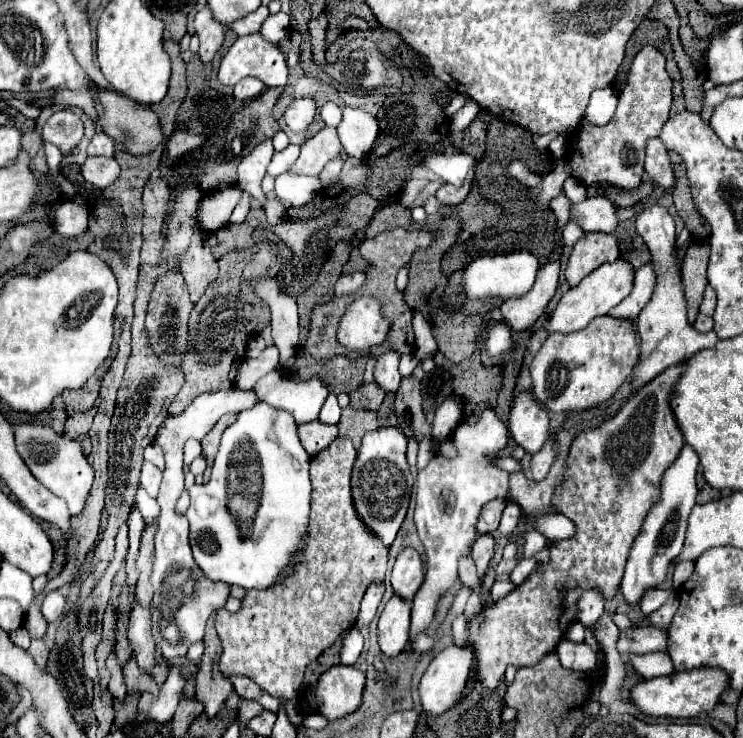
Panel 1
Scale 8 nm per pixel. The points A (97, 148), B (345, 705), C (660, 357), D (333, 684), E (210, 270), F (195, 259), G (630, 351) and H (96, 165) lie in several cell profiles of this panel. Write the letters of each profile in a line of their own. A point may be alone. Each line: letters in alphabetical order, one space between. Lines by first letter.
A
B D
C
E F
G
H

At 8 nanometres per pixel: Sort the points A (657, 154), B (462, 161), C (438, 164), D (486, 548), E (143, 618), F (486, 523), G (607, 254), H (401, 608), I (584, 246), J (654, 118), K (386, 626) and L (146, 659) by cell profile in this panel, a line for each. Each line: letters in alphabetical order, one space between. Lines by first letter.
A
B C
D
E L
F
G I
H K
J

